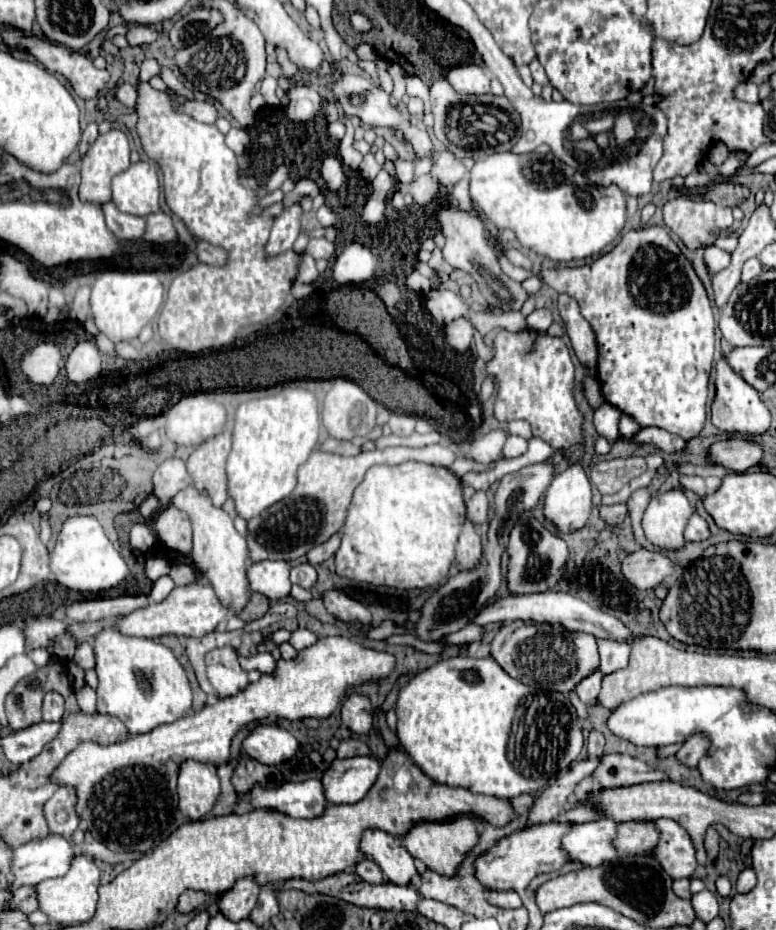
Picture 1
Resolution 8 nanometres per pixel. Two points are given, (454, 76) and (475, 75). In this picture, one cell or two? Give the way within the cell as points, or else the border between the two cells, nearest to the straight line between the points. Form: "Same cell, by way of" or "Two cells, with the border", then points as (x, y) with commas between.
Same cell, by way of (465, 75)

